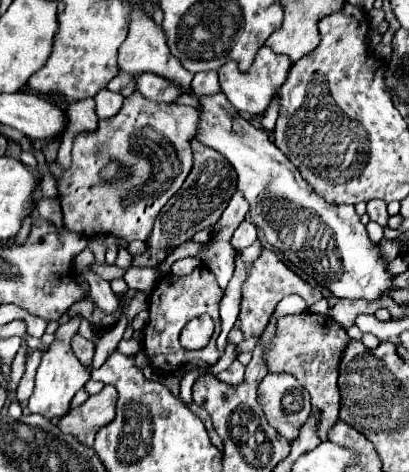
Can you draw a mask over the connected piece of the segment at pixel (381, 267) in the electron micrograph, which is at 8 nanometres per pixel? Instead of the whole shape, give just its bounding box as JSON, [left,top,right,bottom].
[194,92,392,300]

